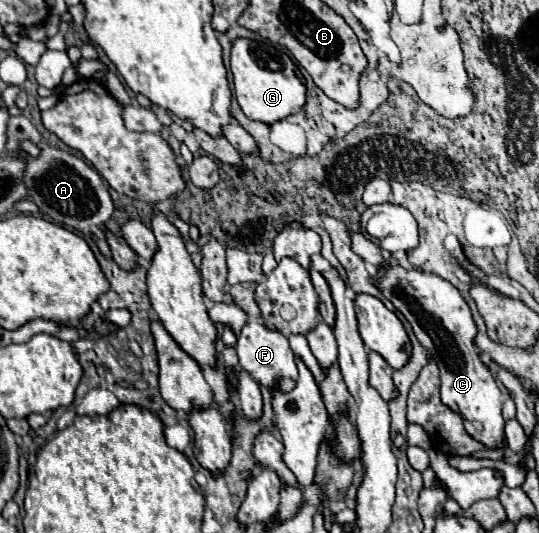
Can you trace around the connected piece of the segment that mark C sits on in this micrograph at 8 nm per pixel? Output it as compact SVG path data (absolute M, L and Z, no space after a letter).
M388 260L388 270L378 270L374 276L376 286L382 294L396 306L398 312L410 322L418 342L430 352L440 368L440 398L442 402L458 412L464 418L466 432L484 444L490 450L498 450L504 446L504 418L502 418L502 392L498 388L496 378L482 364L478 352L474 350L476 324L466 300L460 292L446 280L436 274L426 272L408 272L396 262Z

